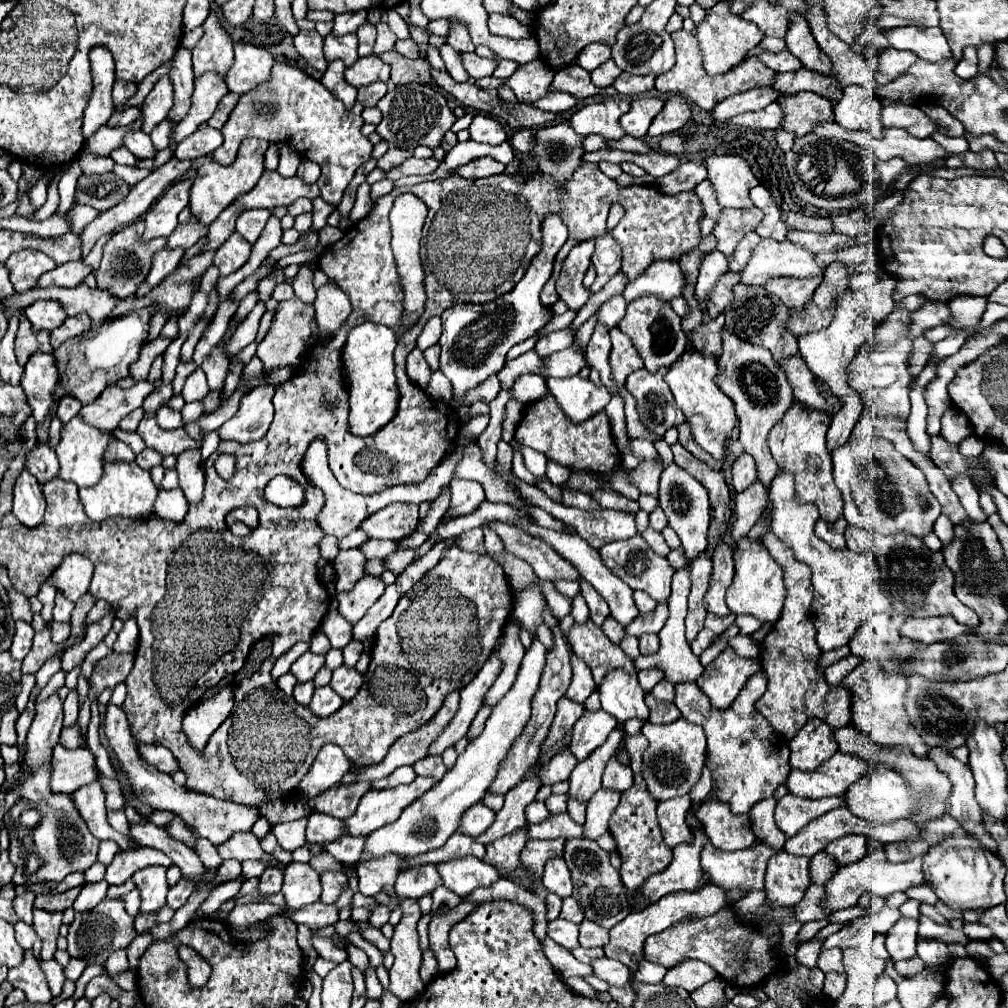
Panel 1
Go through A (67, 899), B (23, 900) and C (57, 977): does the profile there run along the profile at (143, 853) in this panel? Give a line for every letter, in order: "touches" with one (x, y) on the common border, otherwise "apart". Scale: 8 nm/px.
A: apart
B: apart
C: apart

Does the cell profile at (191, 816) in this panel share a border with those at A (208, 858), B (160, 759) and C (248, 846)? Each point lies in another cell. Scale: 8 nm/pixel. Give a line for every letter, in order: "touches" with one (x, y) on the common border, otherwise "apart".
A: touches (206, 839)
B: touches (147, 762)
C: touches (233, 835)

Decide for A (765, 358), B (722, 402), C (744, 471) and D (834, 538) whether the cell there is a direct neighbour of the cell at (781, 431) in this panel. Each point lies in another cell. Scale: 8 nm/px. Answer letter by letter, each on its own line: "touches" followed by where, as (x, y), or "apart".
A: touches (770, 431)
B: apart
C: apart
D: touches (830, 521)

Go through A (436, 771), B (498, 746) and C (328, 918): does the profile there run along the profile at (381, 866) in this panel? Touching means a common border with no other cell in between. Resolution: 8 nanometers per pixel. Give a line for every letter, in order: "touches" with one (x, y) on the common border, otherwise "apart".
A: apart
B: touches (383, 856)
C: apart

